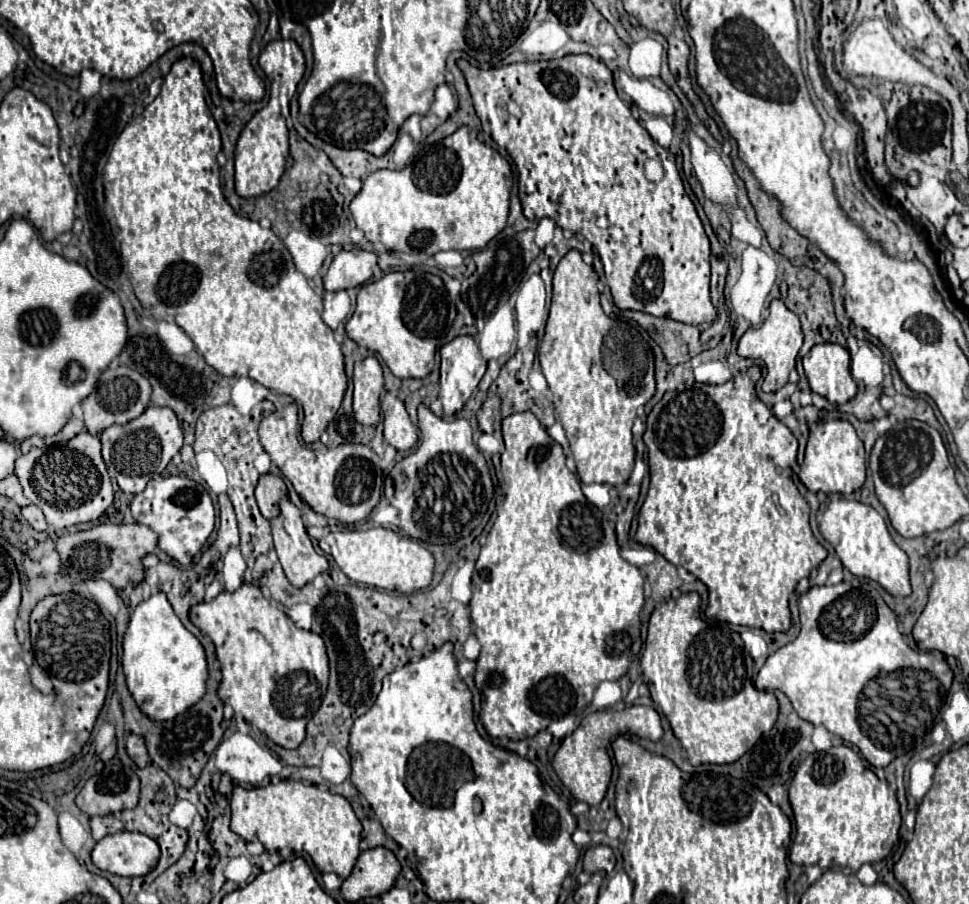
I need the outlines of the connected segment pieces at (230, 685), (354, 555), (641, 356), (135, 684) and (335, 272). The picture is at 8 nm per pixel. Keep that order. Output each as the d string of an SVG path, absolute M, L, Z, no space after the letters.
M257 583L242 584L237 592L221 592L215 600L193 606L189 618L215 644L223 674L219 684L219 698L223 704L229 704L235 714L243 716L249 724L255 724L277 746L297 748L305 740L305 726L315 716L327 690L329 662L321 636L299 630L283 610L263 596Z
M387 528L335 532L333 538L335 542L331 546L331 556L335 558L343 574L357 584L365 584L381 590L397 590L403 594L411 594L431 584L433 554L411 538L401 538Z
M569 250L553 274L553 302L539 346L539 362L553 392L555 412L571 444L581 482L605 482L611 486L625 484L635 462L631 426L637 416L637 408L647 404L655 394L655 358L635 324L621 326L617 320L605 316L599 304L597 274L593 266L583 262L579 250Z
M163 592L143 600L133 612L123 638L123 672L141 712L153 720L171 720L201 700L207 662L201 642L181 624Z
M349 250L349 252L339 252L323 282L325 282L325 290L335 292L335 290L349 290L355 286L365 284L371 276L375 266L378 266L378 257L373 252L365 252L365 250Z

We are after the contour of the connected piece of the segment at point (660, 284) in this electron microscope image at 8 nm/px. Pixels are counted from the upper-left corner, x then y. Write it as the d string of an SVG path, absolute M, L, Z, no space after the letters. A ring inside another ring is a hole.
M571 54L571 56L563 56L559 60L547 60L547 62L519 62L519 64L509 64L509 66L503 66L503 68L491 68L491 70L479 70L475 66L471 66L468 61L464 59L457 60L457 65L465 78L467 78L467 86L469 86L469 92L471 92L471 98L473 98L473 104L475 104L475 110L477 110L477 116L481 118L481 124L483 124L483 130L487 134L491 134L491 138L507 150L507 154L511 156L511 160L515 162L517 166L517 176L519 176L519 198L521 198L521 204L523 204L523 212L529 220L541 220L543 216L545 218L553 218L555 224L563 230L569 230L573 234L583 234L591 244L593 244L593 250L599 254L601 262L603 262L603 268L605 268L605 278L607 278L607 286L611 288L611 294L613 294L613 302L615 306L619 306L621 310L641 310L641 312L647 312L647 314L653 314L657 318L661 316L669 316L677 322L683 322L683 324L701 324L701 322L713 322L717 318L717 310L713 308L711 304L711 298L709 298L709 256L711 256L711 250L709 250L709 238L703 230L703 224L701 224L701 218L697 216L697 210L691 202L691 198L687 196L685 188L683 188L683 180L679 176L679 170L675 166L675 156L665 150L663 146L659 146L651 136L649 132L633 118L629 106L617 96L617 90L615 90L615 82L613 82L613 72L601 62L601 60L595 60L593 56L589 54ZM509 102L515 102L519 104L521 108L521 116L511 116L507 106ZM645 160L659 160L661 166L663 166L663 172L665 172L665 178L659 180L659 182L649 182L645 178L645 172L643 172L643 164Z

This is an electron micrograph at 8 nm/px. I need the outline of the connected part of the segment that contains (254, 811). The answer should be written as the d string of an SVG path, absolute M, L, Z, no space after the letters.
M279 782L279 784L267 784L259 788L245 790L241 786L235 786L233 796L231 796L231 830L239 834L247 842L261 842L265 850L281 850L281 848L291 848L293 852L307 852L315 866L321 872L335 872L341 880L345 880L359 856L359 842L361 842L361 822L355 816L351 804L339 796L339 794L329 794L327 790L321 790L317 786L305 786L301 782Z

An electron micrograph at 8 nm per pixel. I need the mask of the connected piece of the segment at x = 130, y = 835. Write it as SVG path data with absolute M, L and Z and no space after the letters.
M117 832L99 840L93 848L93 864L103 870L125 878L149 874L161 856L153 838L141 832Z

